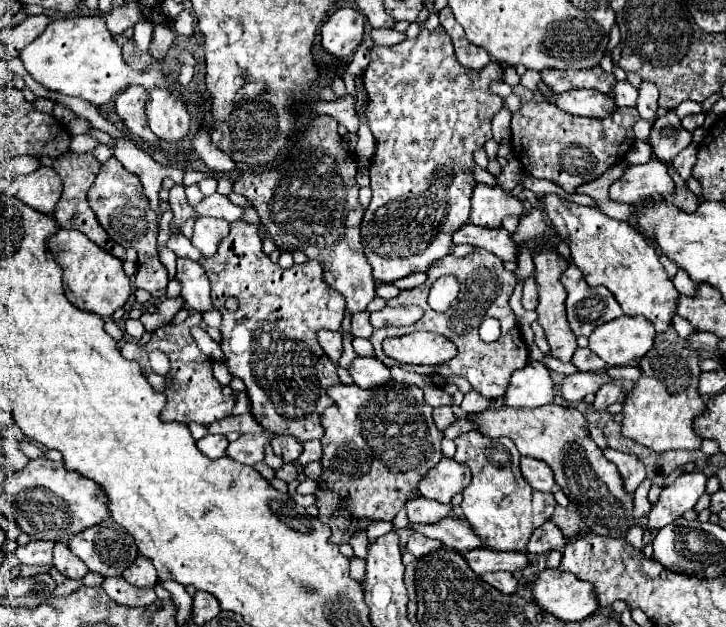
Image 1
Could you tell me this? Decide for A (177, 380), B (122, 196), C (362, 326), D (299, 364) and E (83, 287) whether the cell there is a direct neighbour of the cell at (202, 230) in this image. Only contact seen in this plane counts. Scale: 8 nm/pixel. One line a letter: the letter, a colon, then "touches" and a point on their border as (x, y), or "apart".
A: apart
B: apart
C: apart
D: touches (218, 243)
E: apart

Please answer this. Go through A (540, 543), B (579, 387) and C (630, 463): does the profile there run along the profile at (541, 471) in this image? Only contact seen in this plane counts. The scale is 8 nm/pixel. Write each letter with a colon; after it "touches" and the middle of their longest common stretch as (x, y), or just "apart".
A: apart
B: apart
C: apart

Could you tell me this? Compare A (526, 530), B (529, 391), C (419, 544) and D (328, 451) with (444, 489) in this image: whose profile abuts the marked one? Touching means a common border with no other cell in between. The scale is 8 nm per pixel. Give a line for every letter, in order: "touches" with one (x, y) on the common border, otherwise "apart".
A: touches (469, 471)
B: apart
C: apart
D: touches (426, 473)

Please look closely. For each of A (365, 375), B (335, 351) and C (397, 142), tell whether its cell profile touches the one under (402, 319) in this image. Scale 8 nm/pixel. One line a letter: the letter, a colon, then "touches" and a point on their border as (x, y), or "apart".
A: apart
B: apart
C: apart

